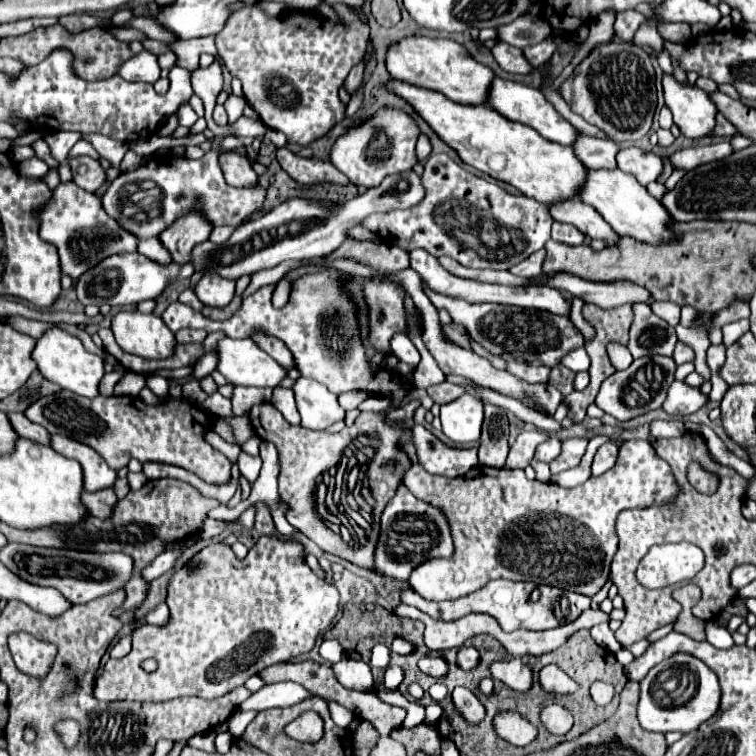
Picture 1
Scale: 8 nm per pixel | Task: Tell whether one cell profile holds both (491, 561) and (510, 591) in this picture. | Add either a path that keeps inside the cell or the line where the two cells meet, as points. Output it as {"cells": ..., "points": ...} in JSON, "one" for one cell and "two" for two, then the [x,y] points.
{"cells":"two","points":[[418,593],[429,601],[448,601],[470,595],[497,579],[513,580],[516,582],[524,582],[526,580]]}

